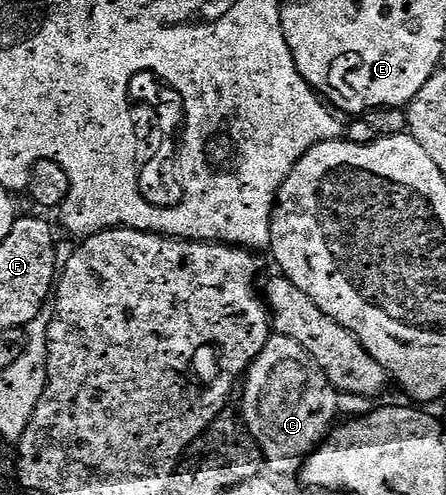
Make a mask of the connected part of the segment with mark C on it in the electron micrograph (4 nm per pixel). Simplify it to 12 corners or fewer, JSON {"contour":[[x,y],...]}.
{"contour":[[290,340],[248,367],[244,424],[288,476],[331,433],[341,397],[316,392]]}

